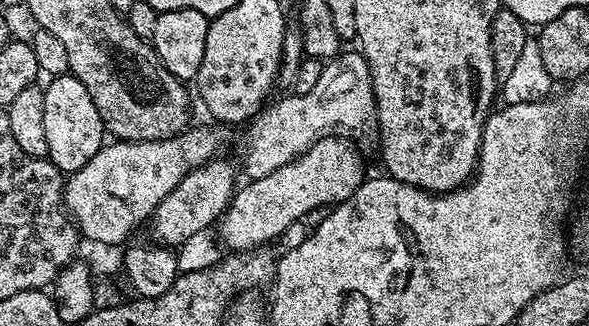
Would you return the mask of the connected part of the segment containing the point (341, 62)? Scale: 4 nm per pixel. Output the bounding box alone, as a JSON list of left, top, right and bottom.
[241,52,376,179]

